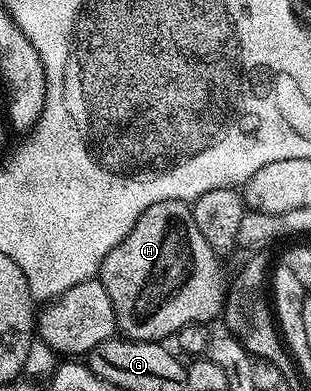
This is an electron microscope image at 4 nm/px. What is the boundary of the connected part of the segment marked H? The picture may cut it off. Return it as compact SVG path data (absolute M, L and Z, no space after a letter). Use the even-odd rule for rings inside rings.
M167 200L154 202L150 210L146 210L134 222L130 234L106 254L100 263L98 279L110 294L110 302L114 306L117 329L129 340L154 340L164 342L175 337L178 330L187 324L207 325L224 311L226 295L226 276L220 273L218 253L212 249L210 242L198 234L198 225L192 217L191 207L183 200Z

